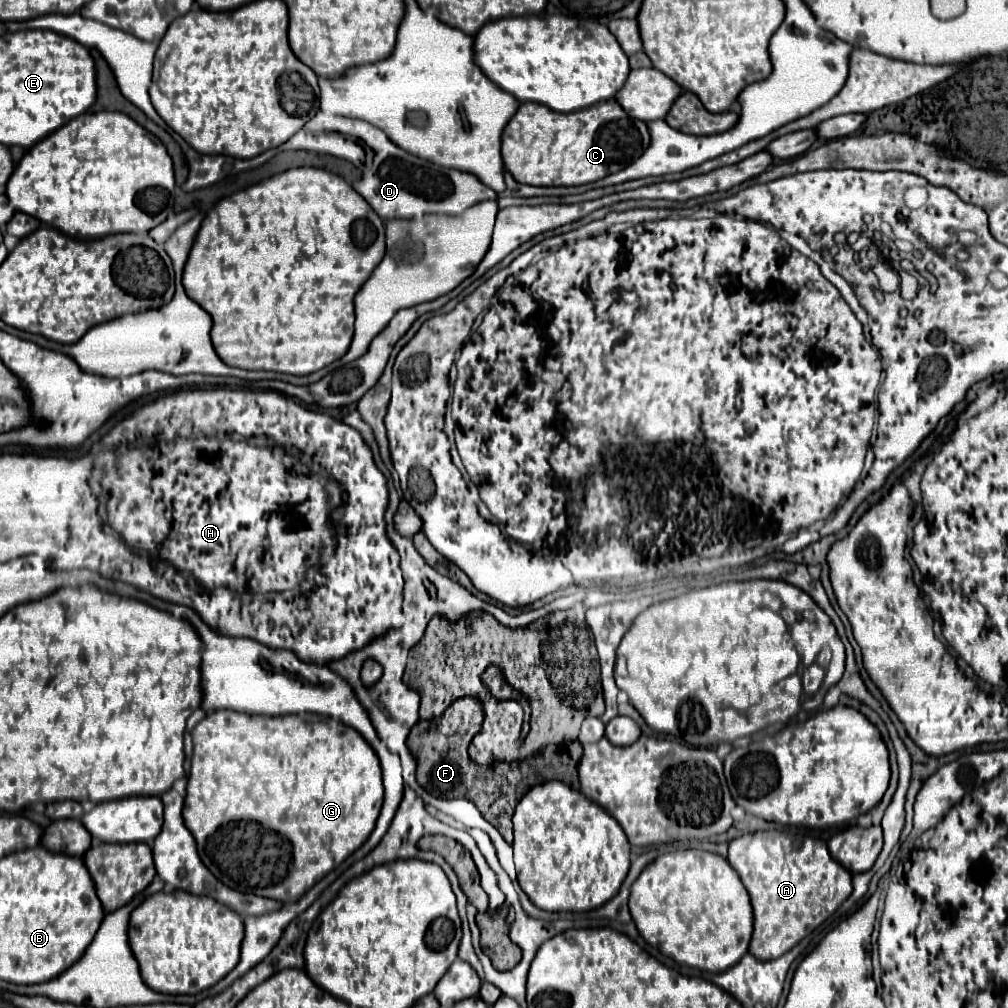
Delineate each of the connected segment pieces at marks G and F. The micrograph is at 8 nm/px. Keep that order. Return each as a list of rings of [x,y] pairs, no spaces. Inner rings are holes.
[[[213,711],[205,719],[201,719],[195,729],[191,731],[193,737],[193,757],[191,757],[191,773],[187,781],[187,797],[183,807],[183,819],[187,829],[197,841],[197,851],[203,865],[227,887],[253,893],[259,897],[277,899],[281,903],[297,901],[307,889],[311,889],[317,881],[321,881],[333,867],[345,861],[353,851],[357,851],[369,837],[379,817],[383,805],[383,783],[381,783],[381,765],[375,751],[369,743],[351,727],[333,721],[323,715],[307,713],[307,715],[281,715],[281,717],[267,717],[267,715],[247,715],[237,711]]]
[[[459,699],[439,719],[419,721],[407,737],[407,747],[417,761],[417,783],[427,793],[433,793],[435,797],[443,797],[443,799],[457,799],[457,797],[469,799],[471,803],[477,805],[481,815],[487,817],[509,843],[513,843],[511,817],[521,797],[533,785],[551,779],[563,781],[577,791],[579,789],[577,763],[571,761],[569,751],[563,745],[563,751],[555,747],[551,759],[531,757],[525,761],[499,763],[499,767],[479,767],[469,759],[467,747],[481,729],[481,715],[483,715],[483,707],[481,703],[477,703],[477,699]]]

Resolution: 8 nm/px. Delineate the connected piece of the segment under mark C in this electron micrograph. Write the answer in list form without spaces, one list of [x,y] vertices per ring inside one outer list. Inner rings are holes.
[[[615,99],[575,113],[557,113],[539,103],[521,103],[501,135],[505,169],[515,181],[539,187],[583,185],[617,173],[649,145],[647,125],[629,117]]]

